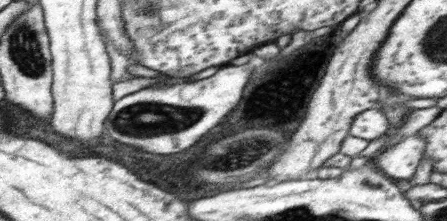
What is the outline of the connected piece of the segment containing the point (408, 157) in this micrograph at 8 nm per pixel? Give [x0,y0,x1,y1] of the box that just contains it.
[370,132,425,181]

